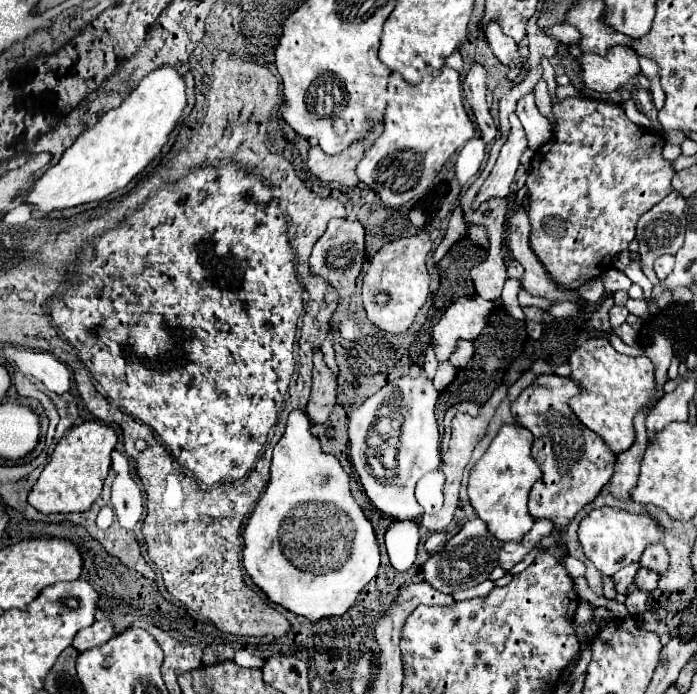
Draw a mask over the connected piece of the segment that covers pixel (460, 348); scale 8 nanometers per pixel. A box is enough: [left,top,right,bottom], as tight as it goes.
[450,340,474,368]

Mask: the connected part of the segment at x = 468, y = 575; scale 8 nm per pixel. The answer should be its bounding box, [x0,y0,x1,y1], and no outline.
[422,518,502,594]

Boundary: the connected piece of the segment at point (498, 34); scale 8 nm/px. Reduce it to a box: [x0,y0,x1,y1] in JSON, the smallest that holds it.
[486,20,522,66]

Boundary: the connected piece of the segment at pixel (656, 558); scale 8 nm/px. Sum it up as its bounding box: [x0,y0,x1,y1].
[642,544,668,574]

